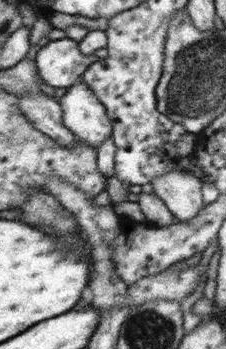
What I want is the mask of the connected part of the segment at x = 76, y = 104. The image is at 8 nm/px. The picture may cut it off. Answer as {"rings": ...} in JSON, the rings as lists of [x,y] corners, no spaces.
{"rings":[[[84,83],[67,88],[67,93],[57,101],[63,109],[63,125],[83,142],[97,148],[111,137],[106,108]]]}

